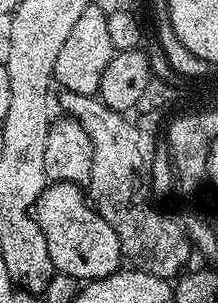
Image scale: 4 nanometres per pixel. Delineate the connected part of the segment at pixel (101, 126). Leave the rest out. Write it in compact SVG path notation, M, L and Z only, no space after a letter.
M60 91L57 104L83 127L85 134L89 134L89 142L93 142L93 170L85 192L91 207L113 226L113 234L121 242L123 260L153 277L176 279L188 267L193 247L182 223L151 205L151 167L155 164L152 133L141 131L134 119L105 106L98 95Z

